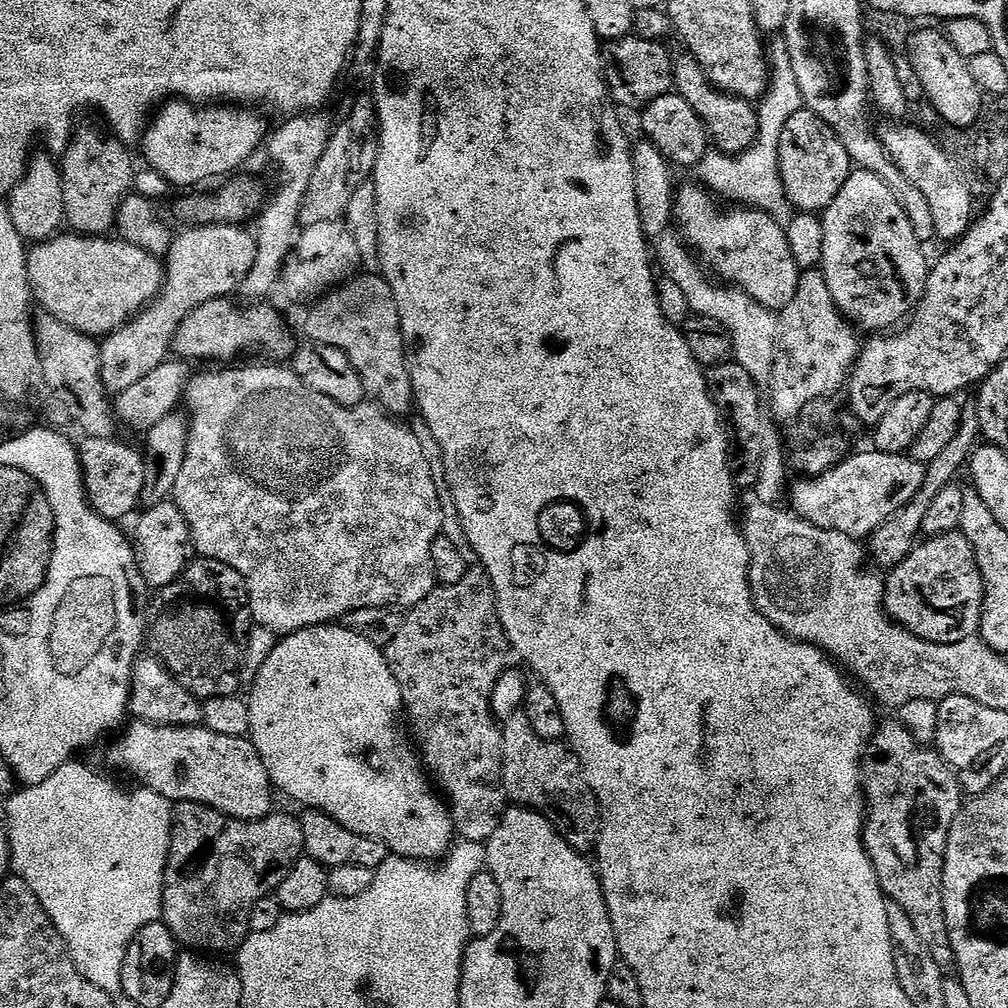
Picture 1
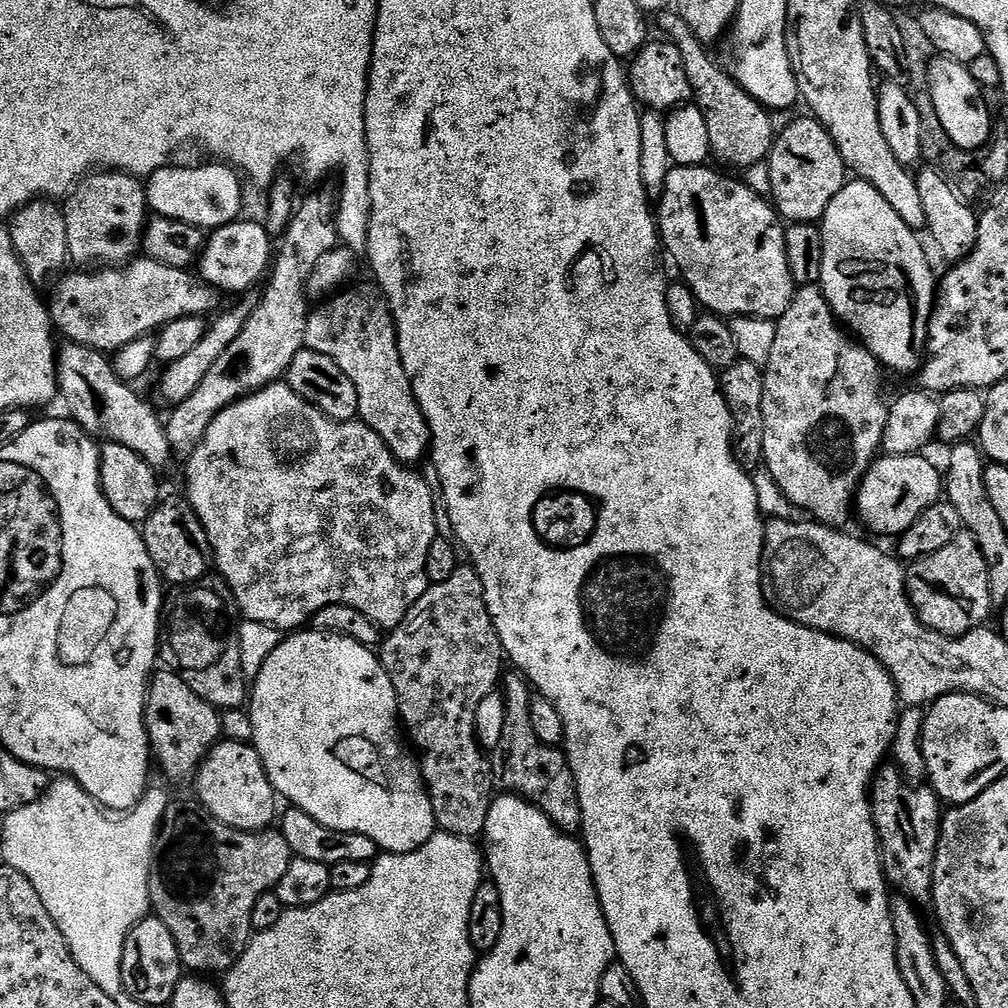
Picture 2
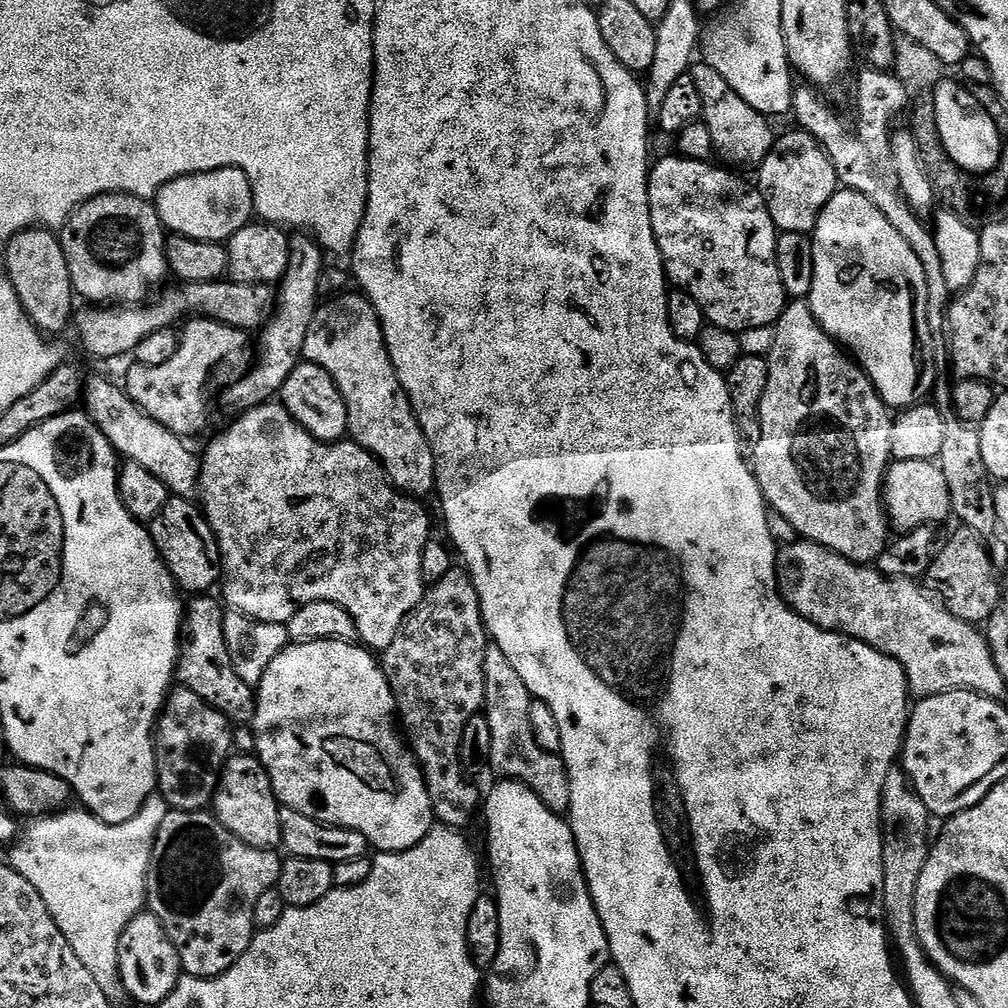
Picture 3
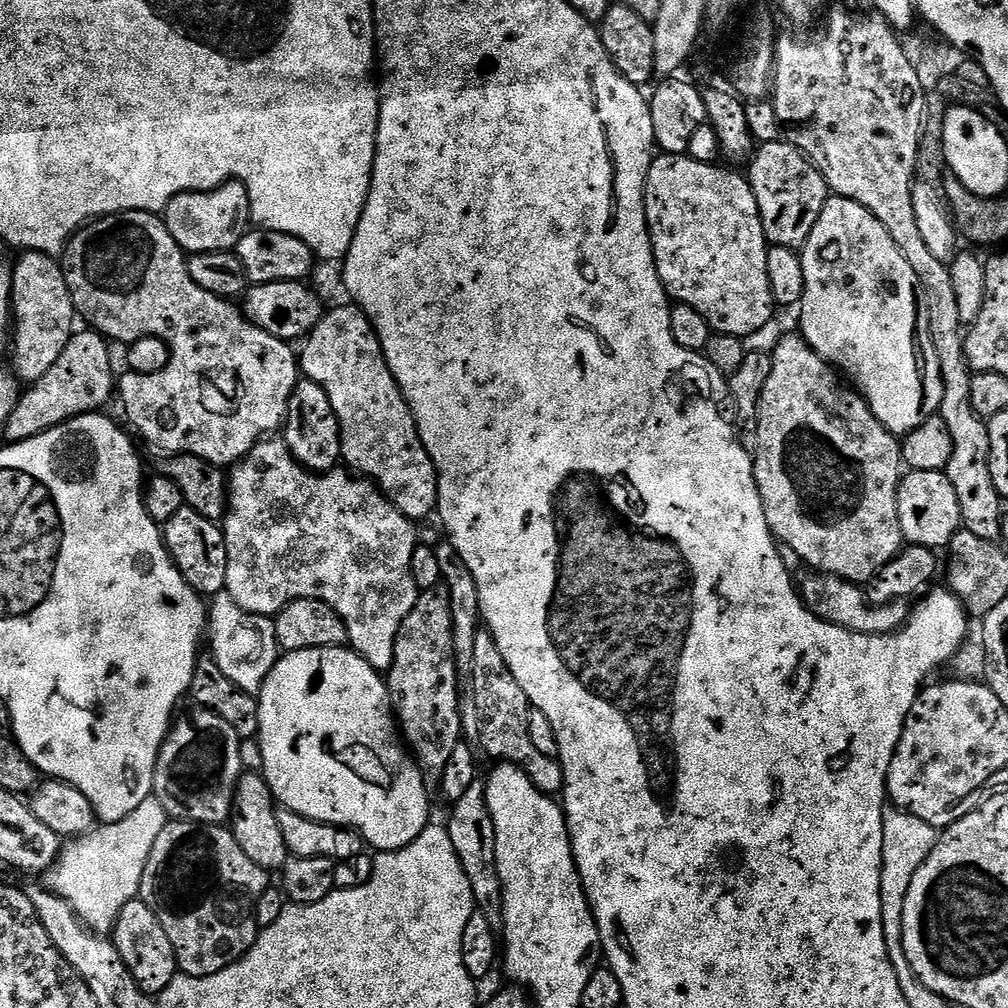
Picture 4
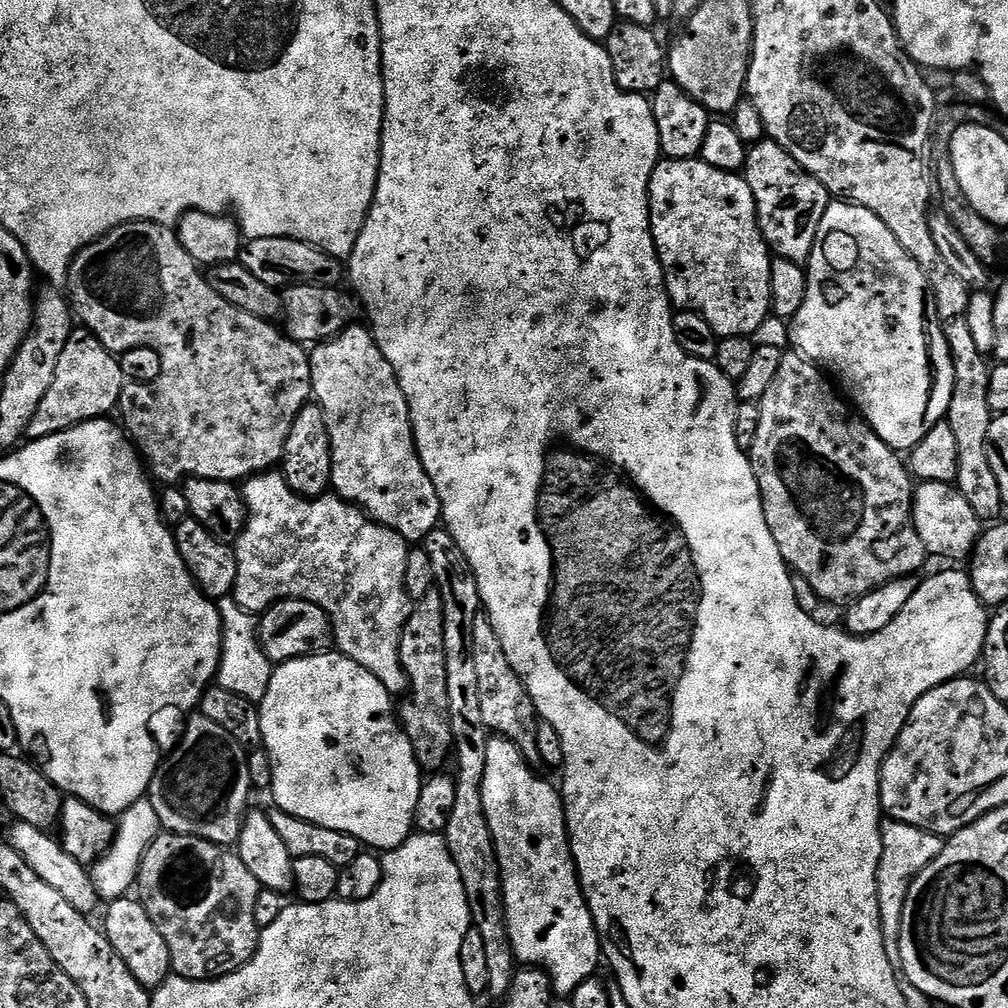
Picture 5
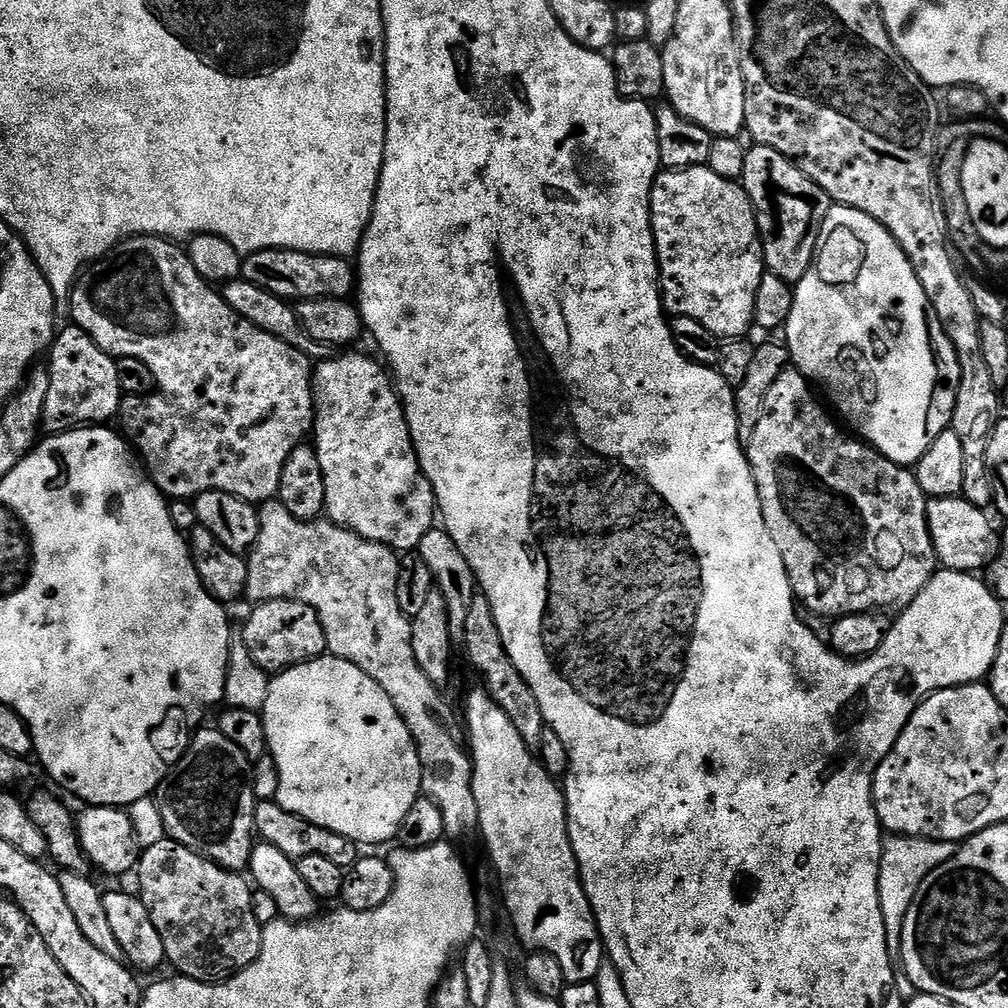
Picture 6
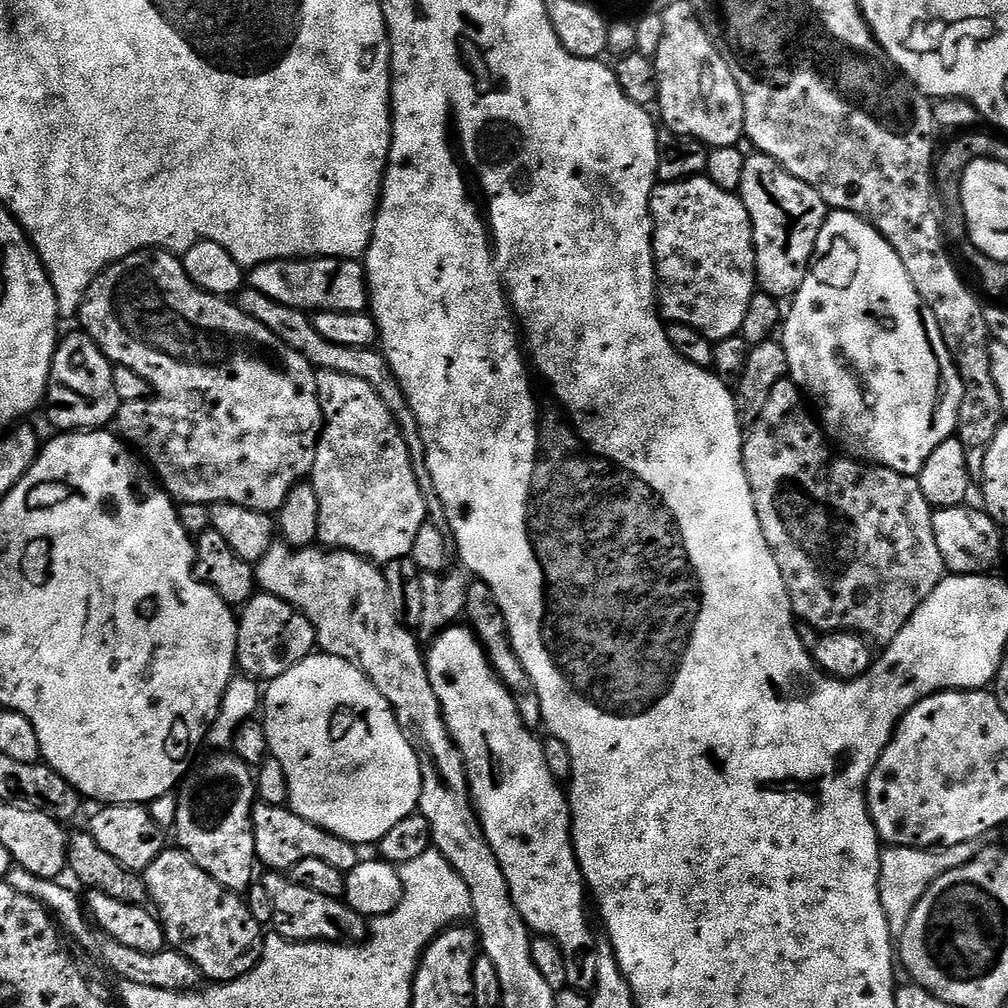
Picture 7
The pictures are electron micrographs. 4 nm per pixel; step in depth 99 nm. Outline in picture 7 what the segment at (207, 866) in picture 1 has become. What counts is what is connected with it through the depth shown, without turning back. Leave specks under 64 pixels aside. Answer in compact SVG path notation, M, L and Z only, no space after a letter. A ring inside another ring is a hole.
M165 850L150 862L148 869L142 873L148 898L155 915L164 928L167 947L182 955L200 971L201 977L208 982L227 982L246 975L262 958L265 933L262 926L250 914L247 903L237 893L226 890L206 870L192 863L182 850Z

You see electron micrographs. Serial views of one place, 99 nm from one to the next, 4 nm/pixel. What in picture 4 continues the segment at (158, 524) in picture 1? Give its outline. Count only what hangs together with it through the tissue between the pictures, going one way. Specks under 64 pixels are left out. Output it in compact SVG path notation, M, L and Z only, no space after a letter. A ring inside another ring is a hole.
M185 506L170 518L170 522L162 525L164 544L168 547L173 562L178 566L182 578L190 582L194 591L201 597L211 598L226 589L226 538L224 529L217 521L202 518L198 510Z

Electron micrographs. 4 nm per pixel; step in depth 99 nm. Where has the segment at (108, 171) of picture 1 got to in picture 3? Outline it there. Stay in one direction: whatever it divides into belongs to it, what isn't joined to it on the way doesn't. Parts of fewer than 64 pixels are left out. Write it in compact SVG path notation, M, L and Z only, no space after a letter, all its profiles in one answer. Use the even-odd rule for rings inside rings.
M111 192L108 196L96 196L86 200L72 211L72 216L59 229L60 245L66 254L66 266L70 266L70 278L77 297L92 306L140 306L149 299L148 291L169 275L164 253L166 229L158 218L158 210L152 200L143 200L125 192Z

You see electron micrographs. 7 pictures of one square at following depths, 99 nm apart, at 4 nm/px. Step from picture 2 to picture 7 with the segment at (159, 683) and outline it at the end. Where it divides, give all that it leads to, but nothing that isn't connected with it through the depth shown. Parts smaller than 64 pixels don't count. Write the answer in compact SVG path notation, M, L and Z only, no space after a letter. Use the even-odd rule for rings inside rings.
M212 754L197 768L195 765L179 785L176 796L177 845L214 882L237 894L247 893L257 879L252 829L252 810L257 800L253 769L235 754Z

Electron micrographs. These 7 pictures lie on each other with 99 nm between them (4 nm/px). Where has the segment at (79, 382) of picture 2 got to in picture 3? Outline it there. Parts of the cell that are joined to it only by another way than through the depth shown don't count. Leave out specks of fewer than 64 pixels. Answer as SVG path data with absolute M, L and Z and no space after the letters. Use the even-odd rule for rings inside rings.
M96 376L87 381L82 397L83 411L106 434L116 451L117 457L125 461L142 466L150 470L158 482L168 487L173 496L181 496L184 500L195 501L200 491L200 462L201 457L196 456L187 448L185 437L176 436L166 426L160 425L139 408L128 396L121 385L112 380L103 380Z

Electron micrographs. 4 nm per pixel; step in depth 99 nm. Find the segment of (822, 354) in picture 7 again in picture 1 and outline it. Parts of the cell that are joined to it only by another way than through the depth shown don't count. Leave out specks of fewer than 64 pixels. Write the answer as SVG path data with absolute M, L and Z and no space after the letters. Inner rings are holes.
M853 171L838 190L838 198L824 209L822 219L822 271L840 311L868 334L884 334L903 325L924 296L930 260L920 253L922 242L914 234L914 226L910 226L910 218L906 218L894 190L878 174Z

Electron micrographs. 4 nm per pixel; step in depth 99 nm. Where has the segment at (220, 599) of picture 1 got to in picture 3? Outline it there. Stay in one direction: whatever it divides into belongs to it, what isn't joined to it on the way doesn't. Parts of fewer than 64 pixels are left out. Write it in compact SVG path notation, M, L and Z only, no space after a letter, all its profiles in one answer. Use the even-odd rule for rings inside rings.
M200 594L189 599L192 601L187 601L182 621L180 658L176 661L175 679L183 687L194 690L194 694L198 694L198 698L202 698L211 708L228 717L229 721L235 722L237 725L247 725L256 719L254 688L253 685L242 682L242 678L238 678L238 670L234 670L234 666L230 662L230 654L226 650L226 636L224 634L225 609L222 607L221 601L217 597L216 601L214 597L215 595L212 594Z

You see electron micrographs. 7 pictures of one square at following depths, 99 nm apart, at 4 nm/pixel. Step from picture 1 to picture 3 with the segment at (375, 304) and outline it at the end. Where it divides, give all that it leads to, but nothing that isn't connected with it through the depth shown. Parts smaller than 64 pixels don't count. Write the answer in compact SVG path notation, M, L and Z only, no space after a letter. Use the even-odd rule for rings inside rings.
M355 295L325 299L317 307L310 330L306 330L303 359L322 366L334 378L346 402L351 439L384 467L392 485L413 498L431 497L436 486L436 467L430 442L398 382L374 306L367 296Z

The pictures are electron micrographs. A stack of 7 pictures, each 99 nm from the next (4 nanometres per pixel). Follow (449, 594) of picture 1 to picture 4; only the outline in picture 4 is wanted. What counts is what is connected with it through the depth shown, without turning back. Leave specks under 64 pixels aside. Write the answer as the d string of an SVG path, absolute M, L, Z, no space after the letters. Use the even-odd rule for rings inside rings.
M437 586L421 592L414 610L406 614L406 622L398 630L398 638L394 642L394 662L386 673L388 694L392 698L392 710L398 721L402 740L410 749L424 782L429 789L440 787L440 779L446 770L446 762L450 762L450 754L454 754L454 746L462 742L460 725L460 679L462 673L456 666L454 638L452 637L451 600L444 586Z

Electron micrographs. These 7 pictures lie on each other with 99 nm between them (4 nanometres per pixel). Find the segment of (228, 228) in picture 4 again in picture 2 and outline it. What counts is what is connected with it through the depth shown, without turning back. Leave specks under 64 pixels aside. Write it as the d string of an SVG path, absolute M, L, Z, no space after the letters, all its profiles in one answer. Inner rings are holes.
M208 162L197 168L161 170L147 177L149 209L157 216L165 216L178 222L186 222L195 228L215 230L241 219L244 208L242 176L235 167L224 162Z

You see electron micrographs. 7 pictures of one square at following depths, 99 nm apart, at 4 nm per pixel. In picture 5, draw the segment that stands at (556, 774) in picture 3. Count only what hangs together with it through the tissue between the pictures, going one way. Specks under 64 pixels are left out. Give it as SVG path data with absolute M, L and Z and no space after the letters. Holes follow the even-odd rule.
M481 614L475 619L473 642L478 695L482 706L482 720L486 728L497 737L512 740L529 764L539 765L536 707L522 678L518 678L514 666L510 666L510 658L506 658L506 650L502 650L502 642L487 615Z

